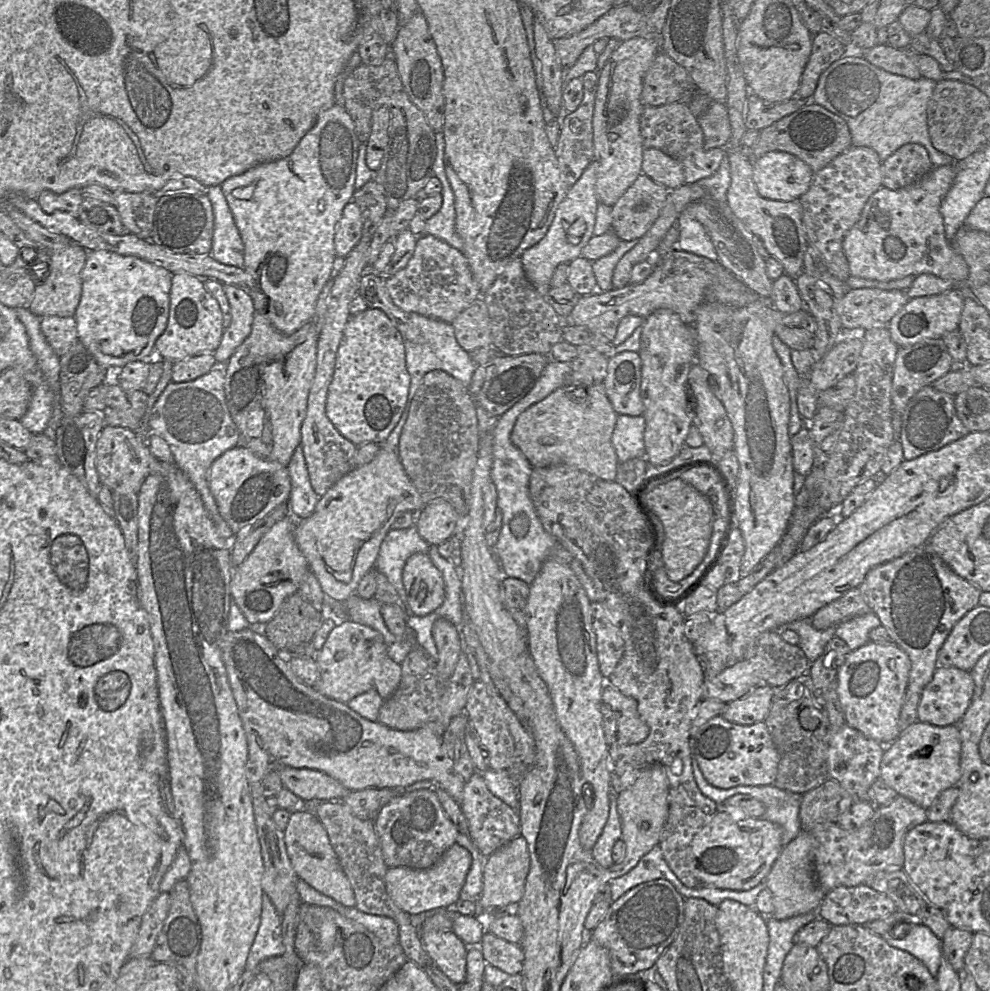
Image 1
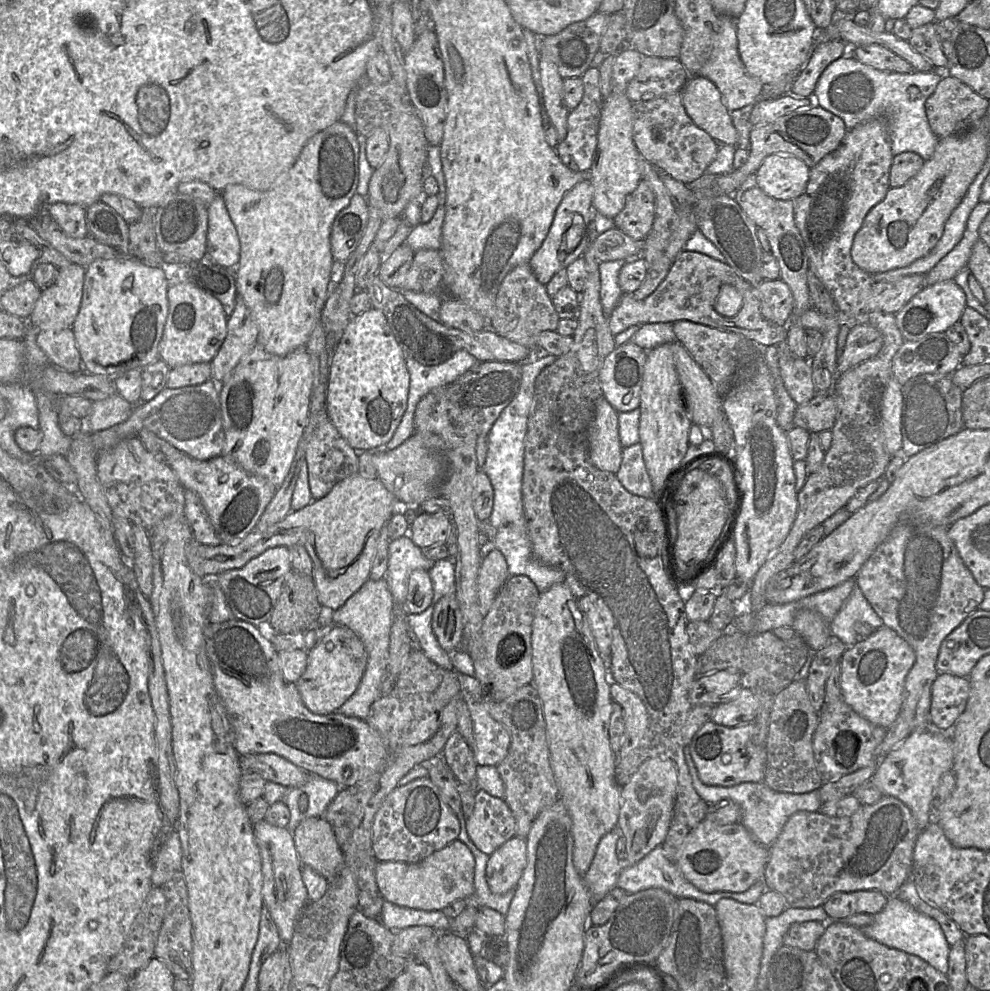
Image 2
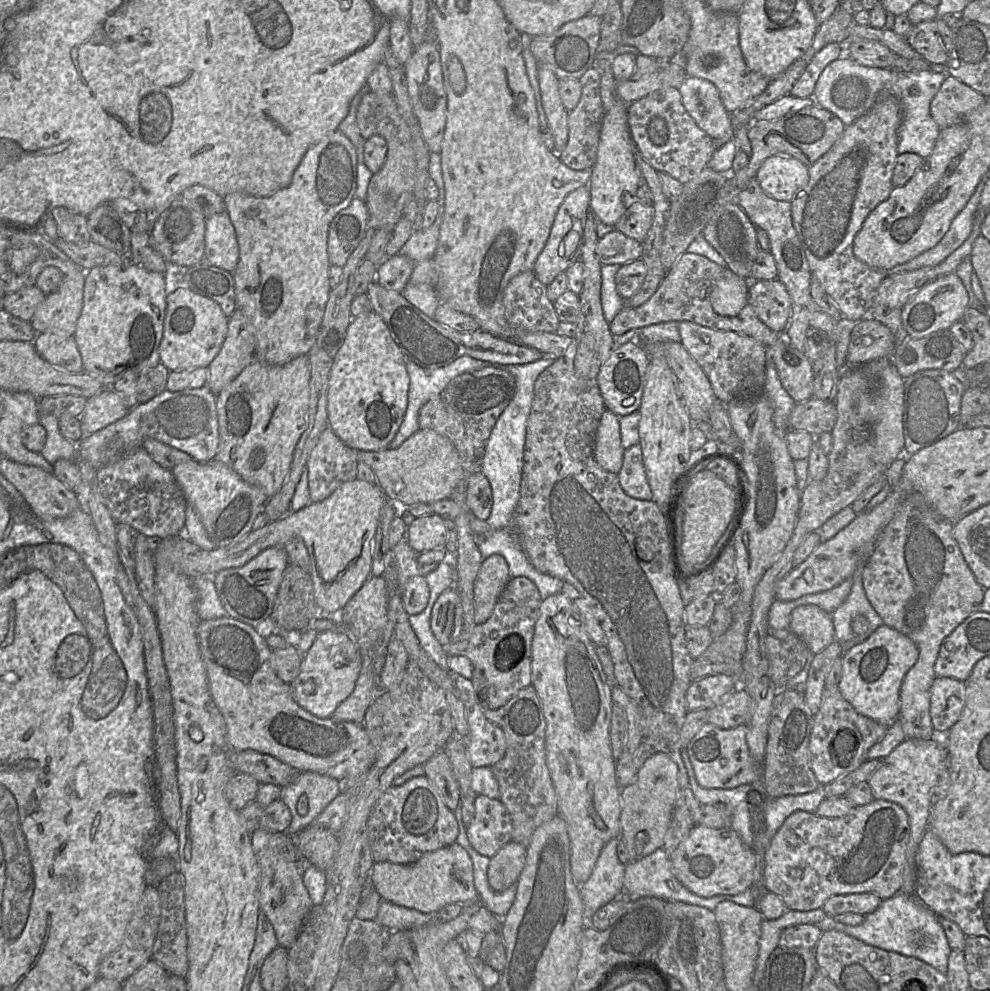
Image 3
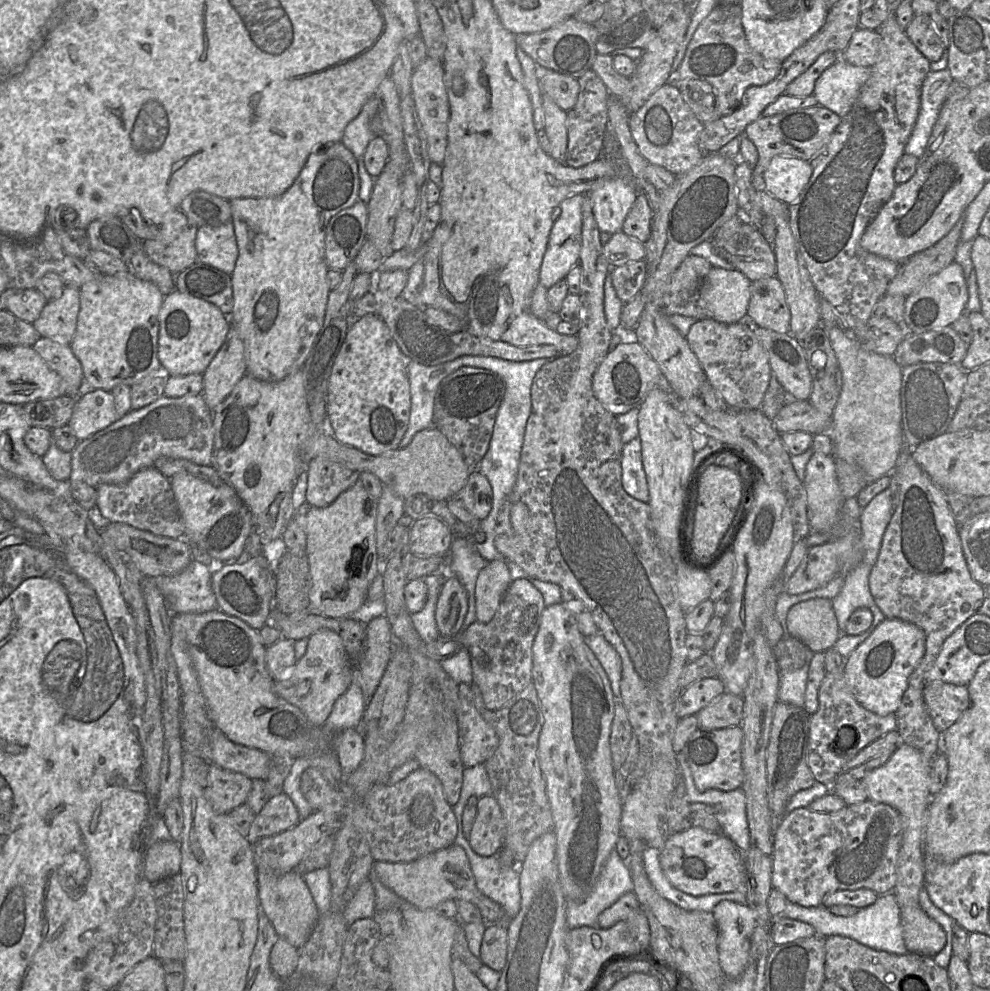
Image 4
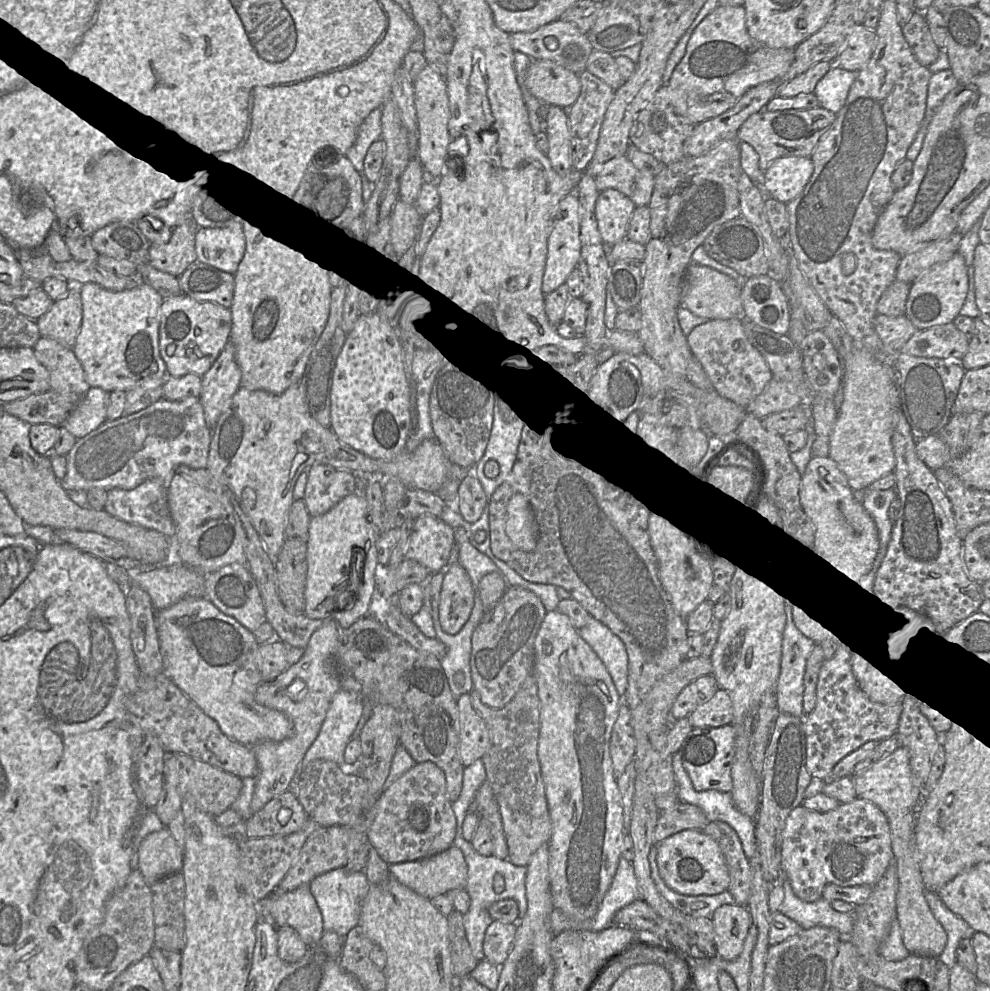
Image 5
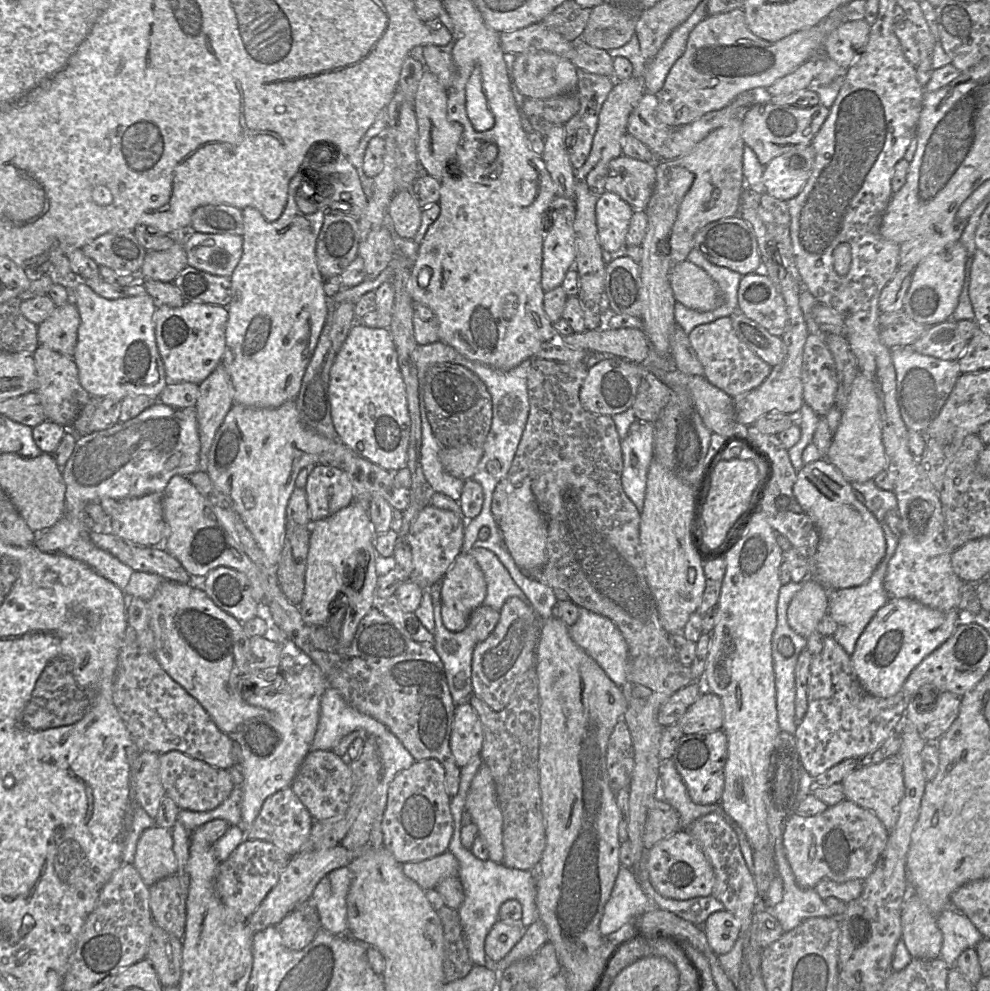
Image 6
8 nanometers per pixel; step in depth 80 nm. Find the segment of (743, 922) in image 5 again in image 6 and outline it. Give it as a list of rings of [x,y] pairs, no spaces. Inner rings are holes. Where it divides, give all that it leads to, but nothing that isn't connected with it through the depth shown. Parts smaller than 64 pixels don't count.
[[[726,909],[712,913],[704,923],[704,931],[711,949],[726,954],[740,935],[740,921]]]

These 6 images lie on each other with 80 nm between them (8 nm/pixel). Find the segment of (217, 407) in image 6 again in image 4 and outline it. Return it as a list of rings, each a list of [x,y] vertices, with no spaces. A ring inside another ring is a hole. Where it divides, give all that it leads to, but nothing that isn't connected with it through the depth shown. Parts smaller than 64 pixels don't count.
[[[230,326],[223,345],[203,373],[202,396],[207,406],[214,412],[246,373],[244,343]]]

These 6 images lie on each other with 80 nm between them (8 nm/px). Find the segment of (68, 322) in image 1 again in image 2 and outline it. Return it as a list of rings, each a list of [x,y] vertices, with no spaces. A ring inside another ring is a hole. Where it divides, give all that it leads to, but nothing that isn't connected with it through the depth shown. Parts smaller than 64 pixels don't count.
[[[72,327],[39,330],[37,344],[55,367],[71,374],[84,372]]]

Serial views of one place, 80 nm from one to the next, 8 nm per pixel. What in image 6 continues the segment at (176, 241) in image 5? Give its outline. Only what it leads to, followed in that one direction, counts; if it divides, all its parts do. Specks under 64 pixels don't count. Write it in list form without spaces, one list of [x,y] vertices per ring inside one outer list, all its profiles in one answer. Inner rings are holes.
[[[175,242],[163,251],[147,251],[138,275],[144,280],[173,282],[187,266],[187,255],[182,244]]]

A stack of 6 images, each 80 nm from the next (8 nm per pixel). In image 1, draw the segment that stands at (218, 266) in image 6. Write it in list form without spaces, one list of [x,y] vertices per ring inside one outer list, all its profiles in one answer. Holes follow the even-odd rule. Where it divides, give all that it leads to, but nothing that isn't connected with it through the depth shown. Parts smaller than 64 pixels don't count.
[[[220,185],[208,188],[214,212],[211,256],[218,262],[244,268],[245,245]]]

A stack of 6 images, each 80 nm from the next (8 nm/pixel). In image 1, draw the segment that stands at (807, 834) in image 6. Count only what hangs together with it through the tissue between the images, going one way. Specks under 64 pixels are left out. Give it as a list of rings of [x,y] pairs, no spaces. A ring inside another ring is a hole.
[[[897,796],[891,804],[876,807],[873,816],[856,831],[845,830],[835,822],[816,825],[811,831],[817,841],[813,866],[825,894],[839,886],[865,885],[870,877],[882,871],[902,869],[907,833],[927,821],[927,810],[908,798]]]

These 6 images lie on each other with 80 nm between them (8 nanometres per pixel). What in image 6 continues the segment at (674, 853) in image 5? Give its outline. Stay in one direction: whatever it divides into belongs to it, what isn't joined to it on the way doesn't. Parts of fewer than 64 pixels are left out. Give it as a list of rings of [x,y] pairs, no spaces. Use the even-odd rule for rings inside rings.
[[[680,829],[649,849],[647,868],[652,886],[666,898],[686,900],[712,894],[713,867],[688,830]]]

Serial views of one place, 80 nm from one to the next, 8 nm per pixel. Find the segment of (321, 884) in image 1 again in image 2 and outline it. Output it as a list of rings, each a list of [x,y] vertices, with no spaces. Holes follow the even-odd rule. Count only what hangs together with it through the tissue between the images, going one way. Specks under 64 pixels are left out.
[[[308,817],[297,825],[292,835],[303,866],[311,867],[328,883],[335,882],[345,863],[330,823],[324,817]]]

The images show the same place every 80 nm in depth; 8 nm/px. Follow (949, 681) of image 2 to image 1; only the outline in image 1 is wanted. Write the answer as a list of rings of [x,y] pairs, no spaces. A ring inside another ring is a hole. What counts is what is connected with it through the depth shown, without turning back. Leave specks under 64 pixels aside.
[[[937,666],[931,682],[923,689],[917,708],[917,720],[937,727],[958,725],[969,708],[974,694],[970,671]]]

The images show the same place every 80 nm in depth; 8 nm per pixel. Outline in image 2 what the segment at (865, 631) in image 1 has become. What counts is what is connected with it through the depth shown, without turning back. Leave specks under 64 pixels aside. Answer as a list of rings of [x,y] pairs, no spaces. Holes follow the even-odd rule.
[[[856,585],[842,609],[830,622],[831,635],[838,637],[847,648],[853,647],[866,639],[856,633],[854,625],[857,622],[868,623],[876,630],[884,625],[883,620]]]

